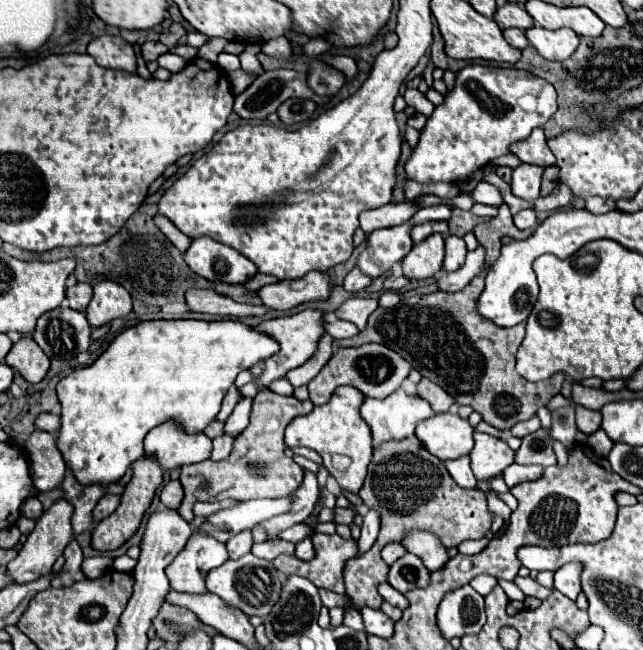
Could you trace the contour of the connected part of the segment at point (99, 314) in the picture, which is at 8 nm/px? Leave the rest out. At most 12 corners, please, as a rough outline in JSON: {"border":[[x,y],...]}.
{"border":[[114,280],[94,284],[86,308],[94,328],[132,310],[132,298]]}

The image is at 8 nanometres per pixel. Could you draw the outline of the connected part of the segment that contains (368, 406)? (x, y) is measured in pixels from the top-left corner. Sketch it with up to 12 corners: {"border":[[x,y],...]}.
{"border":[[398,388],[366,398],[360,414],[372,446],[414,436],[434,416],[426,400]]}

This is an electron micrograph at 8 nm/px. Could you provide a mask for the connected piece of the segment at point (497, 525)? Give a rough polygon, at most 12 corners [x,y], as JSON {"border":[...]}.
{"border":[[492,492],[488,494],[488,508],[494,515],[486,538],[495,538],[512,510]]}

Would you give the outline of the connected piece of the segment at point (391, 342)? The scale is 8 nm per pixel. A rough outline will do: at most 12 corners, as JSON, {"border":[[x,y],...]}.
{"border":[[460,292],[376,308],[338,346],[380,342],[498,430],[562,388],[514,370],[526,322]]}

